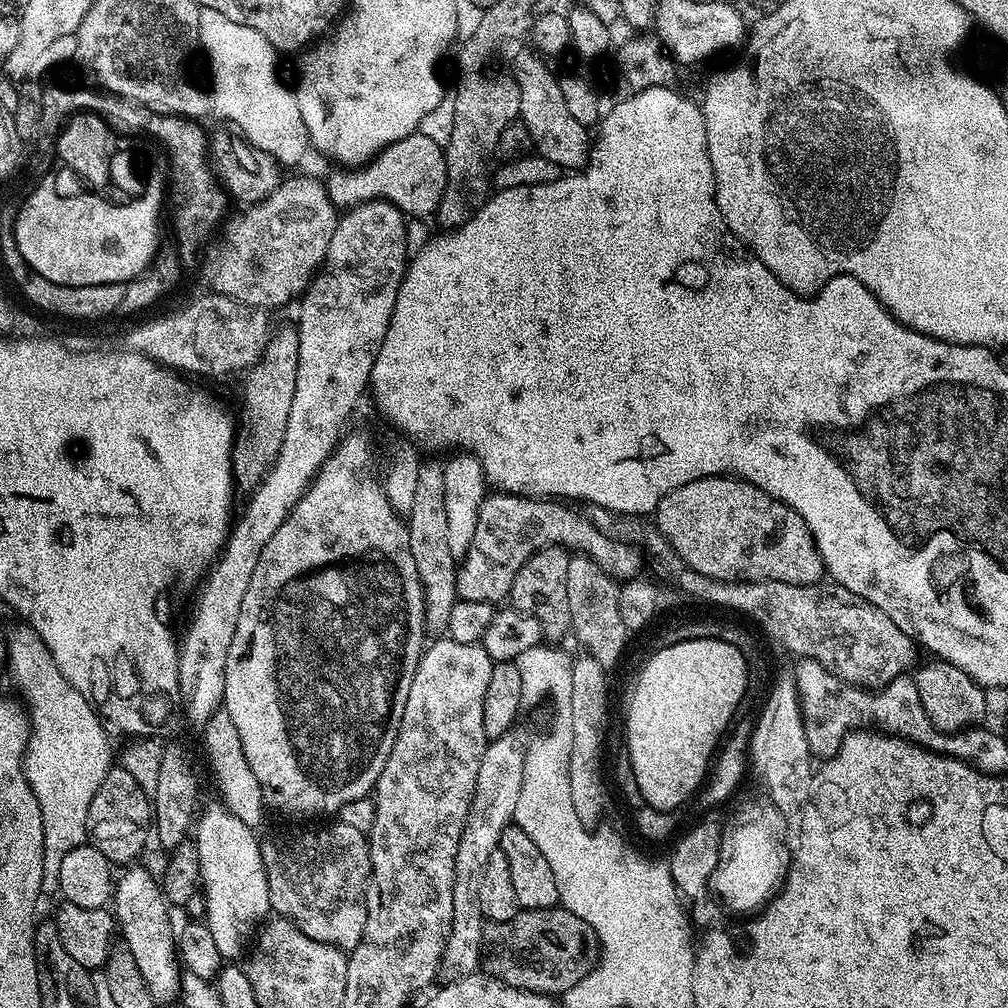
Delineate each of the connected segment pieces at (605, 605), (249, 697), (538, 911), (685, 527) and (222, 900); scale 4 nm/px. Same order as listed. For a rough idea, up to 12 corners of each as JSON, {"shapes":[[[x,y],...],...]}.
{"shapes":[[[584,553],[567,562],[571,631],[605,668],[630,633],[617,581]],[[350,432],[242,597],[223,711],[265,805],[336,814],[426,644]],[[563,906],[487,921],[484,970],[562,996],[599,963]],[[707,476],[654,523],[712,580],[818,584],[806,522],[747,480]],[[223,803],[194,824],[206,923],[241,959],[272,903],[253,825]]]}

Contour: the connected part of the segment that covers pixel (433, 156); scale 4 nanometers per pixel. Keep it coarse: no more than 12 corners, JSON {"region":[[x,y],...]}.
{"region":[[418,130],[324,185],[342,210],[437,211],[445,149]]}

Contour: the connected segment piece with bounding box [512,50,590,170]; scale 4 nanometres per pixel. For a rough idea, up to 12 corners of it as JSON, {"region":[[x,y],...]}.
{"region":[[545,57],[512,64],[533,149],[562,170],[580,170],[590,132],[562,98]]}

